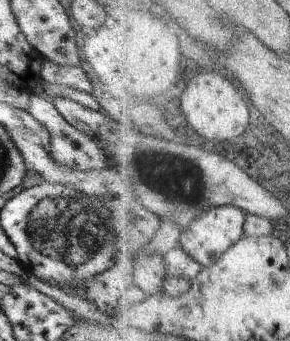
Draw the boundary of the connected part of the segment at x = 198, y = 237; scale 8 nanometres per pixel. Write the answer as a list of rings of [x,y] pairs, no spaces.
[[[230,204],[208,208],[204,213],[197,215],[182,232],[182,249],[186,250],[202,266],[209,266],[213,262],[217,262],[231,246],[245,235],[246,215],[247,212]]]

